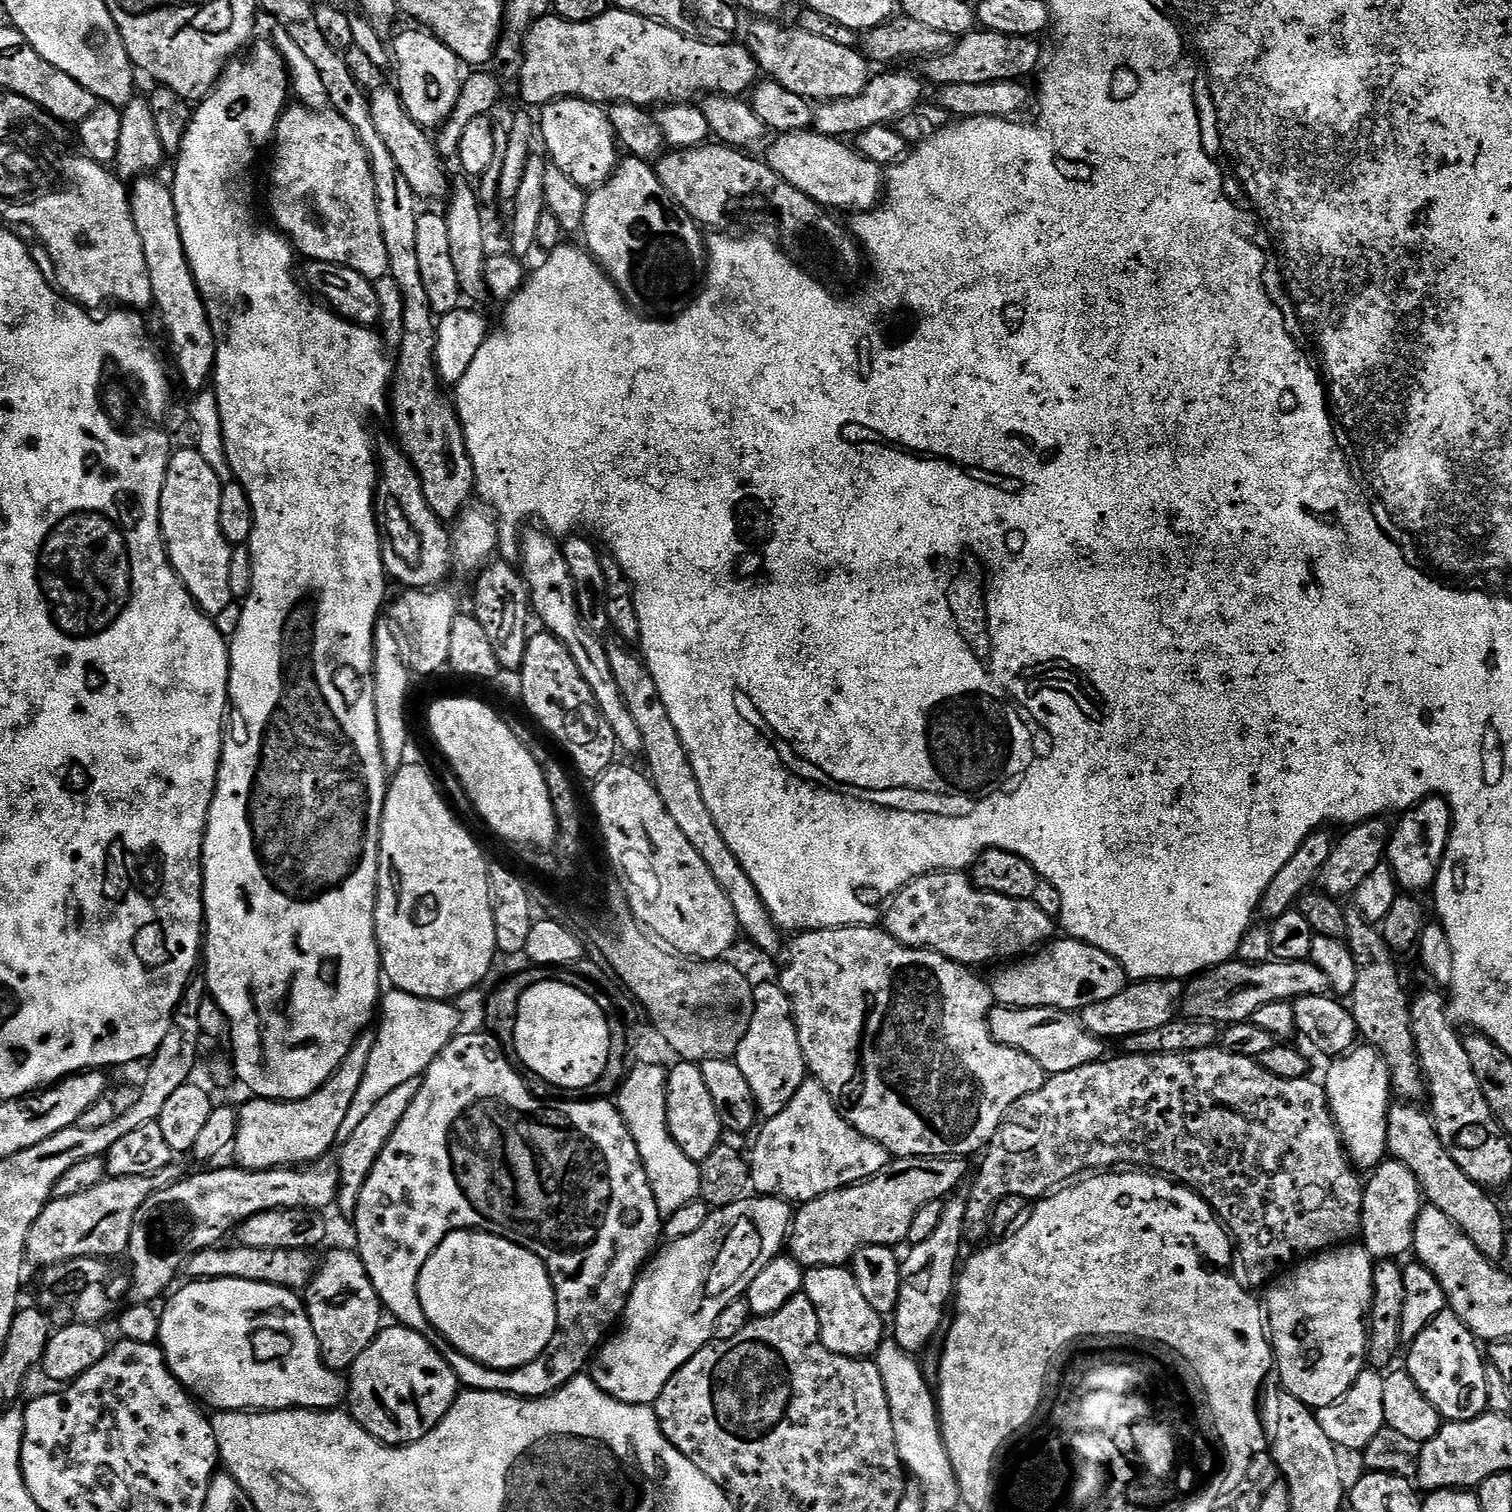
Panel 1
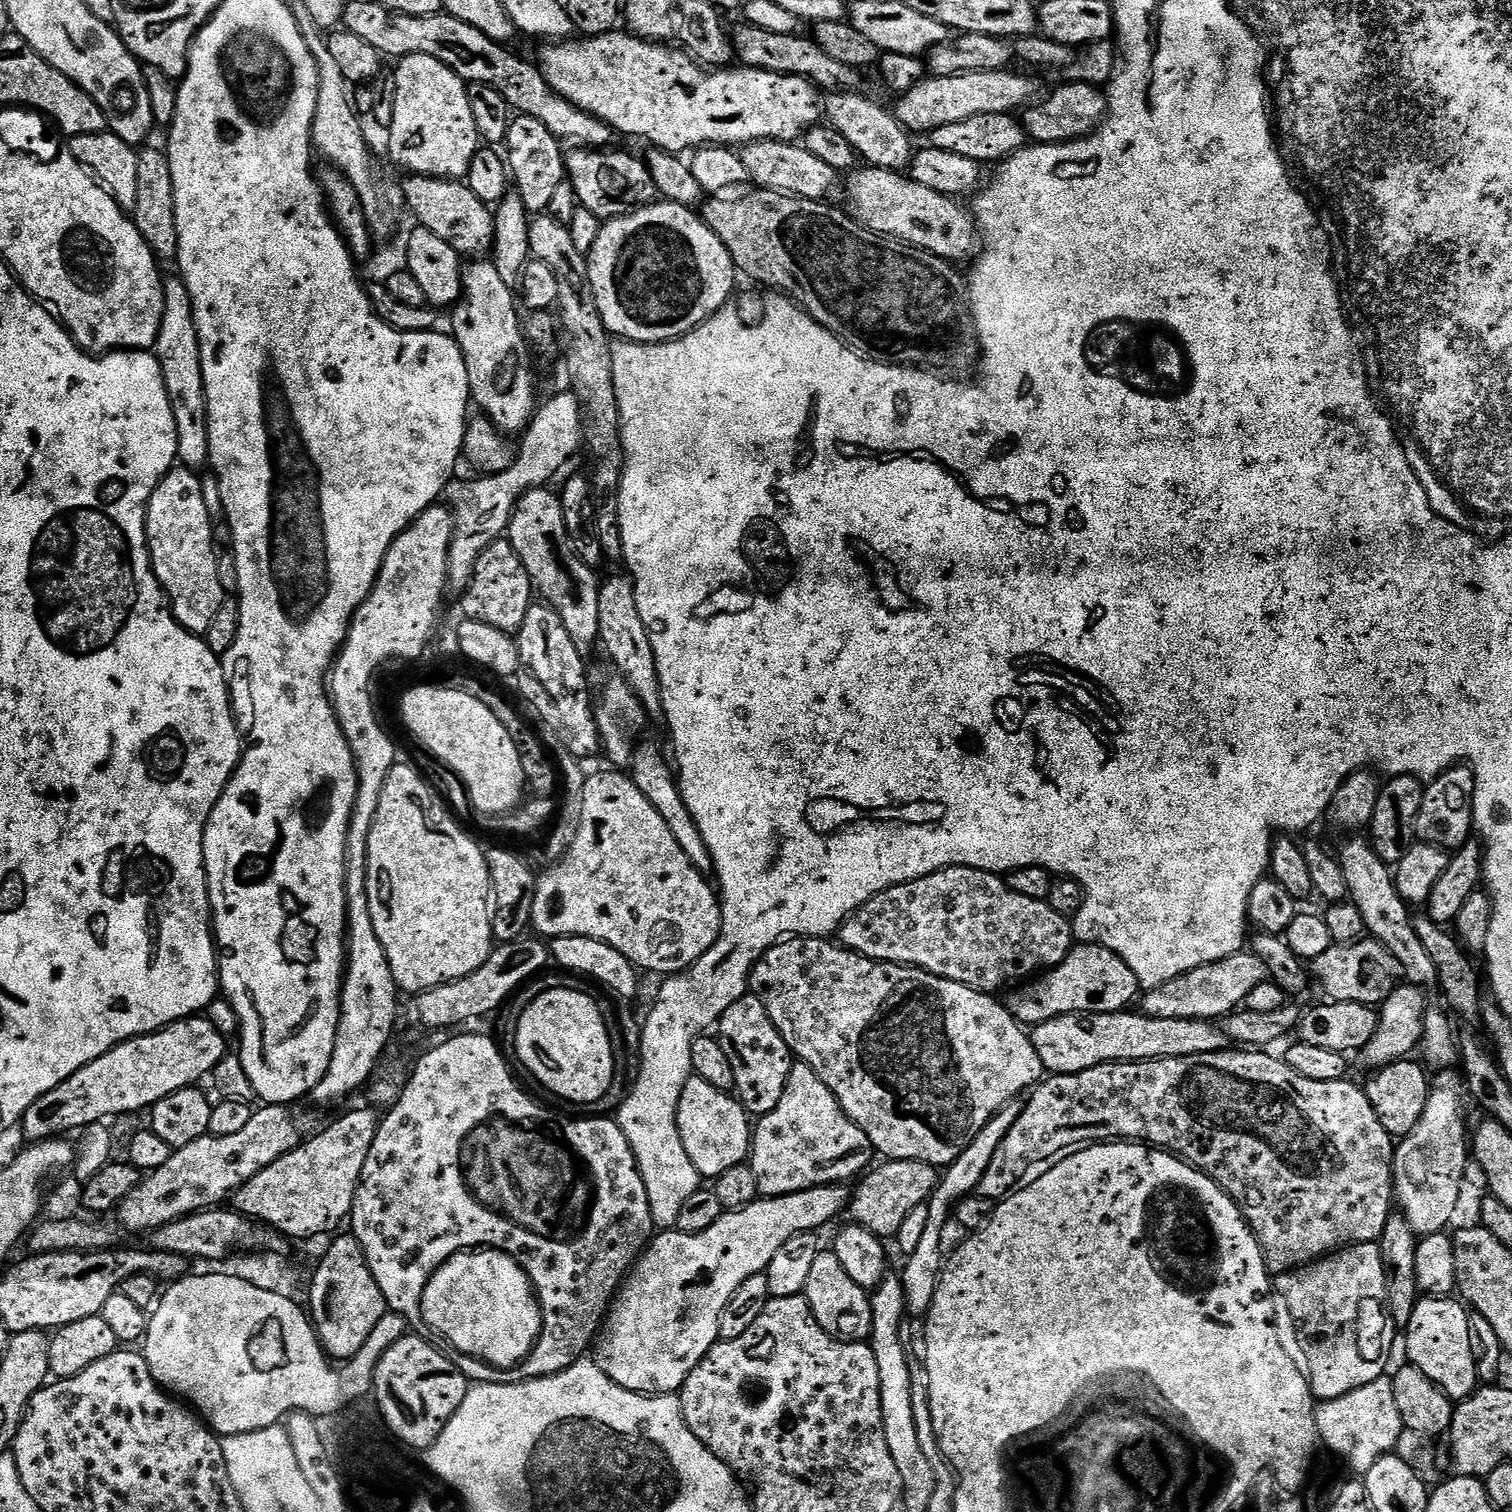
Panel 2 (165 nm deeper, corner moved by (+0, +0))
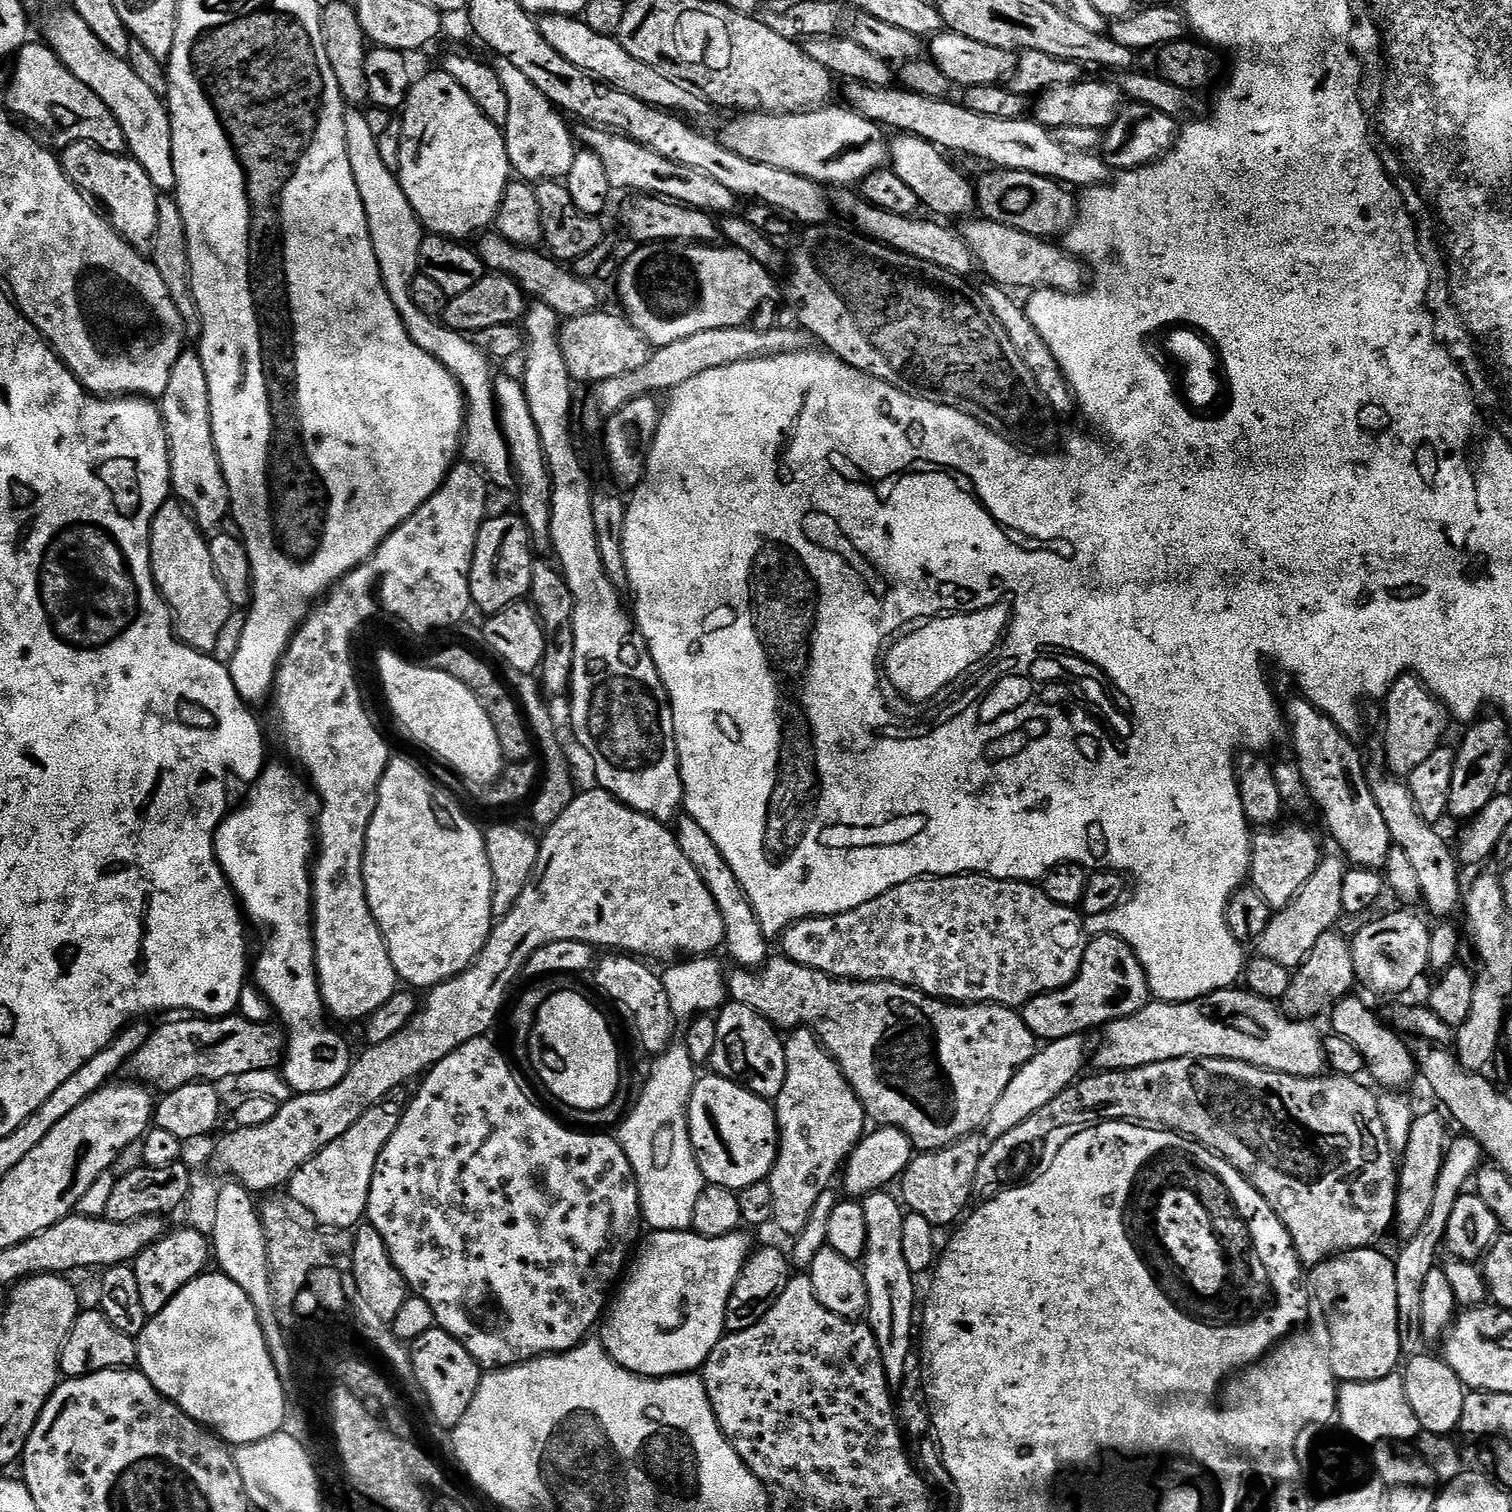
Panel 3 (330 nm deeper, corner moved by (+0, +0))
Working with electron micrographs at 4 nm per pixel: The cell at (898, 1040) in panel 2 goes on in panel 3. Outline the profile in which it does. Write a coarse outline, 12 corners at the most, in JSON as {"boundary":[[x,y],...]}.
{"boundary":[[783,954],[731,999],[810,1028],[873,1125],[983,1129],[1036,1036],[1015,1008]]}

